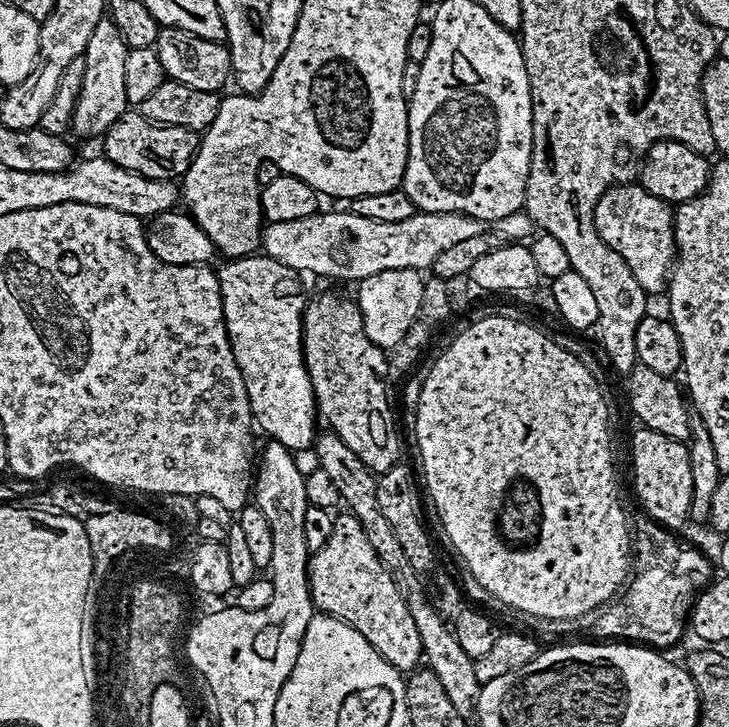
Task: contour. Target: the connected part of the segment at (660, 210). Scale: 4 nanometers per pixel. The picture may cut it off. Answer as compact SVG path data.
M625 182L610 186L598 200L594 212L594 226L600 240L609 250L620 251L619 259L638 278L638 286L646 294L660 294L667 289L670 273L678 255L676 247L676 221L671 203L650 194L638 182Z

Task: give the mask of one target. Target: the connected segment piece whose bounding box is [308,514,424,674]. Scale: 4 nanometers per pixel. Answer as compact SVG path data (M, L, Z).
M351 514L343 515L337 515L334 519L334 530L330 534L330 542L326 542L326 546L322 546L322 550L311 553L308 561L308 589L312 591L312 603L321 613L337 616L342 622L346 622L354 630L358 630L362 634L362 638L366 638L366 642L370 642L370 646L374 646L374 650L378 650L378 654L382 654L382 658L386 658L386 662L390 662L396 667L397 672L401 674L411 673L413 670L421 667L424 654L422 638L418 638L418 626L414 626L414 618L410 618L410 610L406 606L406 602L402 598L402 594L398 590L394 578L390 578L390 574L382 566L382 562L378 562L378 554L374 554L374 546L370 546L370 542L366 542L366 534L362 530L358 518Z

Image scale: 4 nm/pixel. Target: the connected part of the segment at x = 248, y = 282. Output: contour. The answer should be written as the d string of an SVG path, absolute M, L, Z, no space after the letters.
M253 254L247 257L245 264L248 265L245 266L244 272L236 273L221 271L219 277L220 293L222 294L222 302L224 303L224 325L228 331L232 353L240 367L242 382L246 382L246 394L248 395L248 401L252 407L252 419L258 425L259 431L261 428L261 430L265 432L265 437L277 440L282 446L286 446L290 450L297 450L296 448L311 449L318 435L316 428L318 409L316 407L316 395L314 394L312 383L310 382L310 374L304 365L304 309L306 307L306 300L305 297L296 296L300 292L301 277L290 266L286 266L282 262L270 258L266 254Z

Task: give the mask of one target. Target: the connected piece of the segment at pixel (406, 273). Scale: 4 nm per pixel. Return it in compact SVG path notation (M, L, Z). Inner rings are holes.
M415 268L382 270L359 281L357 288L360 289L354 293L354 299L360 305L364 333L366 338L370 338L370 342L385 350L390 350L398 342L402 342L404 335L412 329L419 317L424 282L425 277Z

